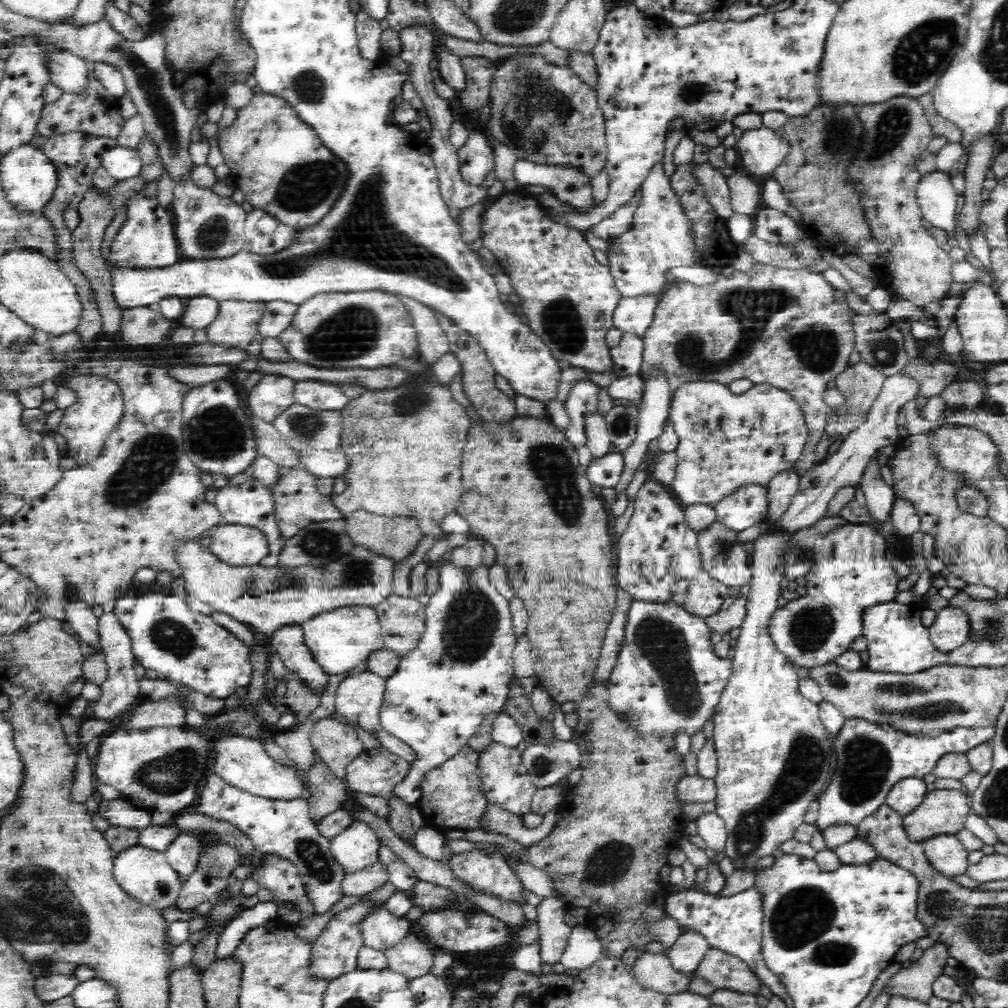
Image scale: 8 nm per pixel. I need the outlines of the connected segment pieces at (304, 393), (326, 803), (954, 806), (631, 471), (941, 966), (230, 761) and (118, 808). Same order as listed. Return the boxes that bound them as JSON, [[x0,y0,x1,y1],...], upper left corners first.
[[295,380,349,411],[307,750,346,824],[903,790,971,842],[616,373,669,493],[885,941,951,1005],[213,735,304,801],[104,798,151,831]]

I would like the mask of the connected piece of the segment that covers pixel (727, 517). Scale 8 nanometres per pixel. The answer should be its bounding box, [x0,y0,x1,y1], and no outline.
[714,486,768,532]

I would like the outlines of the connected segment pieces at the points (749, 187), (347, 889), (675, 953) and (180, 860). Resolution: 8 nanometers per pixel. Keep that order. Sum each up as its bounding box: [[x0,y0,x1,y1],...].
[[726,167,760,216],[342,859,388,898],[667,931,711,977],[164,830,203,882]]

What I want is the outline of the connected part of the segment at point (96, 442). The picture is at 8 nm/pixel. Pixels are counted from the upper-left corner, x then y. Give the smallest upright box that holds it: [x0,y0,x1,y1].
[57,373,124,468]

